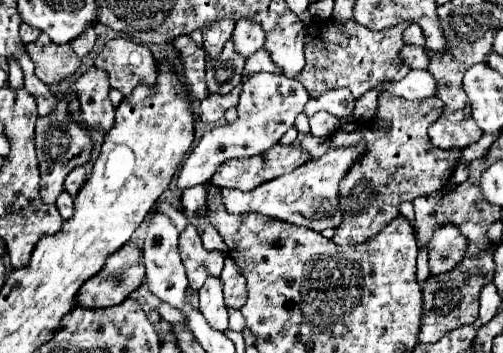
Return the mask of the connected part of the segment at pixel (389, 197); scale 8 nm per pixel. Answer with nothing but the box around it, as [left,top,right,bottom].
[330,94,460,246]

